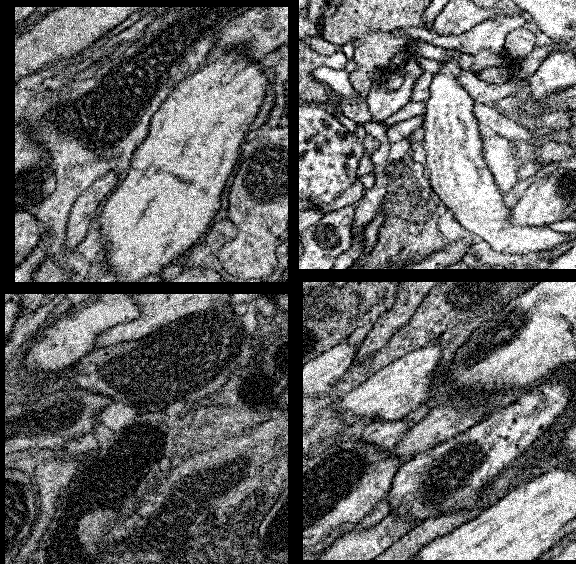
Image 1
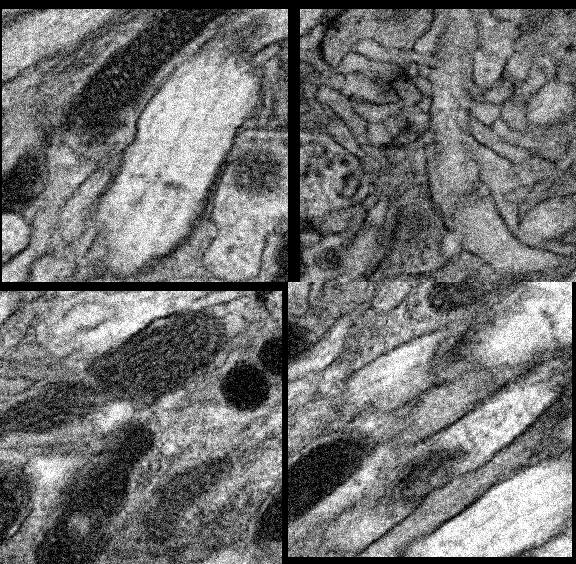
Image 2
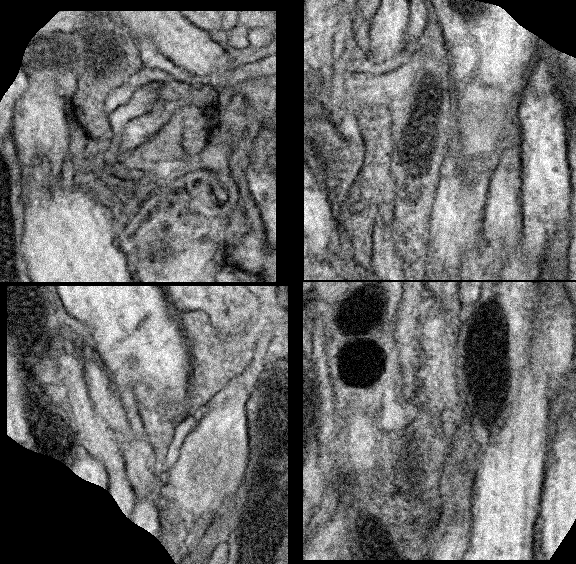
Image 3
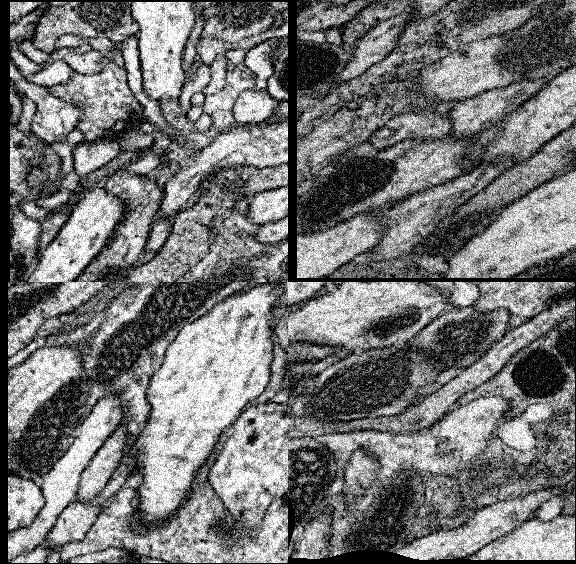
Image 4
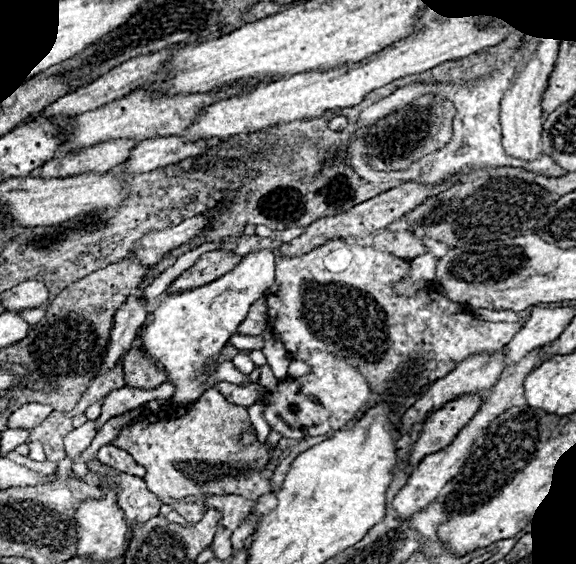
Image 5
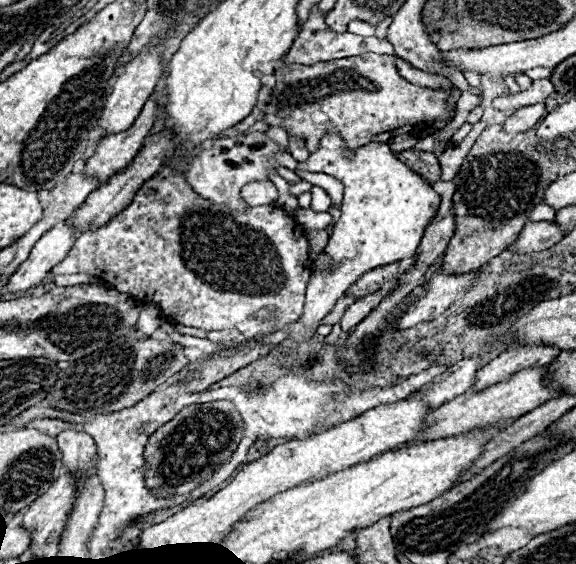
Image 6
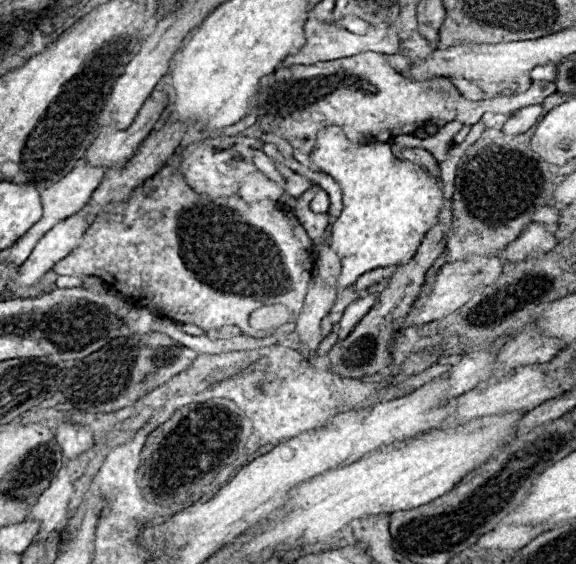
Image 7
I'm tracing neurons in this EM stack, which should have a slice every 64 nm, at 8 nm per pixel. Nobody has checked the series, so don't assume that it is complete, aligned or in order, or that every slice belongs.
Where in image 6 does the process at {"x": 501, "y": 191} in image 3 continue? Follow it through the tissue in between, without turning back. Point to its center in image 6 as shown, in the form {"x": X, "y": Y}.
{"x": 516, "y": 357}

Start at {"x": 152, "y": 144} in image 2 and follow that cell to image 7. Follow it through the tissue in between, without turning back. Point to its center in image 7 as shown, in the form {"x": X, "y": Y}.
{"x": 247, "y": 38}

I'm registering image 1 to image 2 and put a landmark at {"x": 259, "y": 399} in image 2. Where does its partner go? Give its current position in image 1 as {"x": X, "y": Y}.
{"x": 271, "y": 401}

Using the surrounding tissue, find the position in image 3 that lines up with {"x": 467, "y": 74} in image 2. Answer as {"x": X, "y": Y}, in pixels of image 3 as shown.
{"x": 195, "y": 32}

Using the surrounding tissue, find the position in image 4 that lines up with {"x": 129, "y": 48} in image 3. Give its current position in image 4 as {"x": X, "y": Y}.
{"x": 126, "y": 23}

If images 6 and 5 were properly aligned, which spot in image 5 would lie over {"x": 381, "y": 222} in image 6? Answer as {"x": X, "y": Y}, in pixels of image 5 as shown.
{"x": 187, "y": 328}

